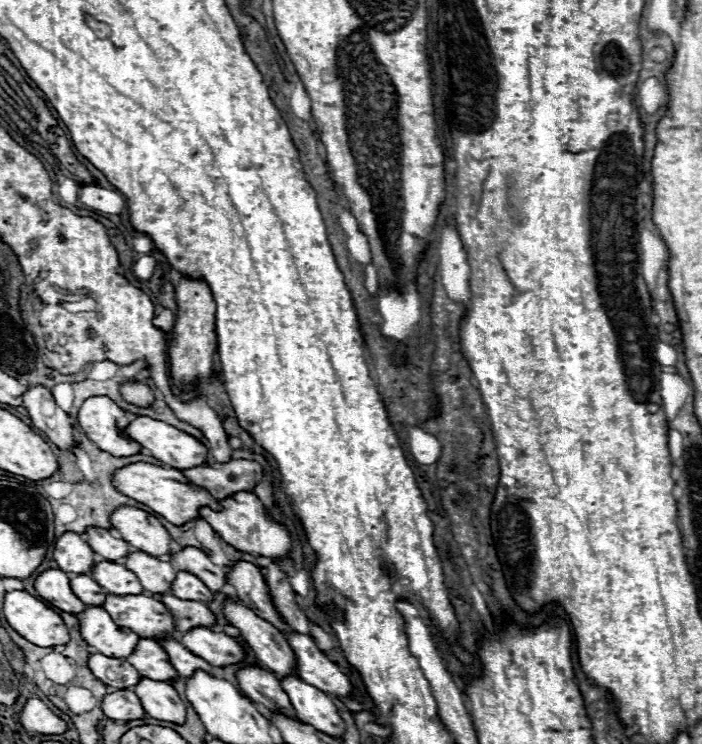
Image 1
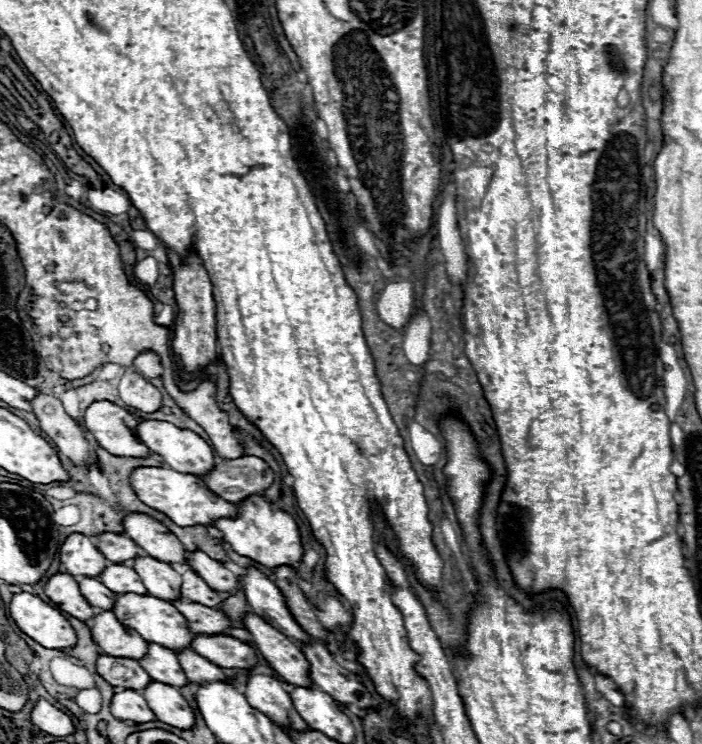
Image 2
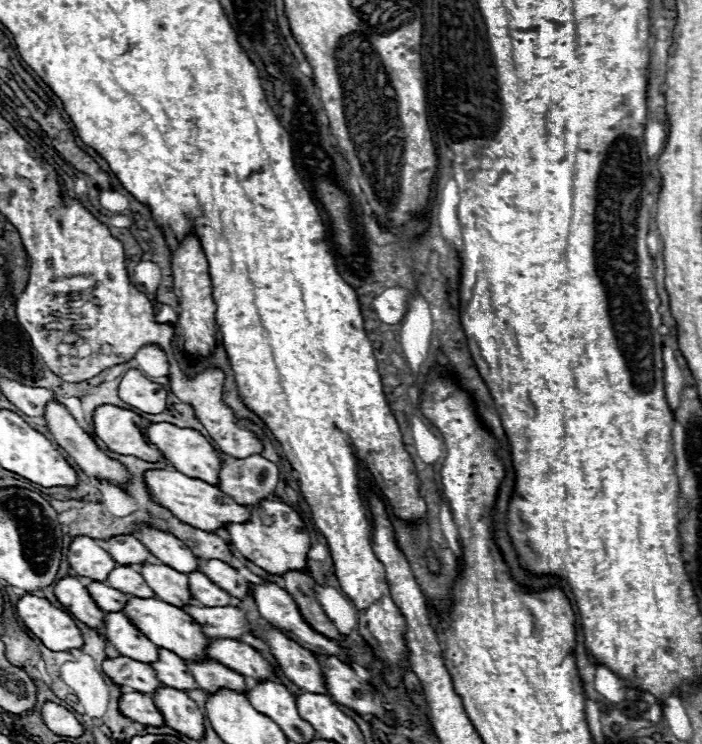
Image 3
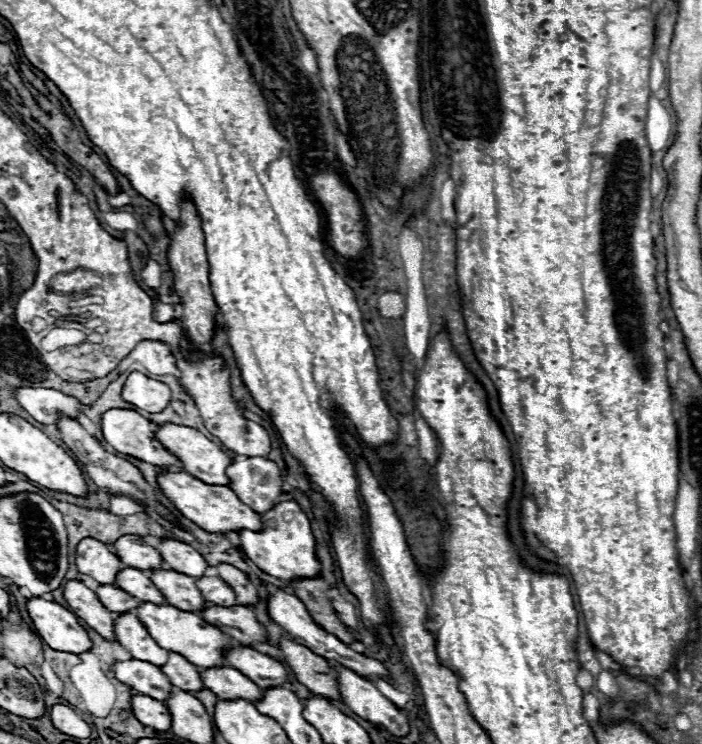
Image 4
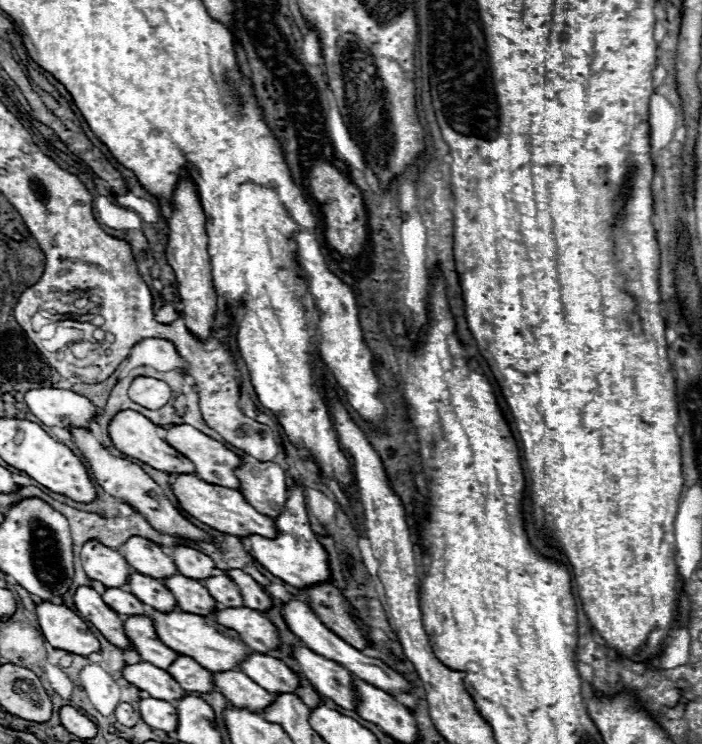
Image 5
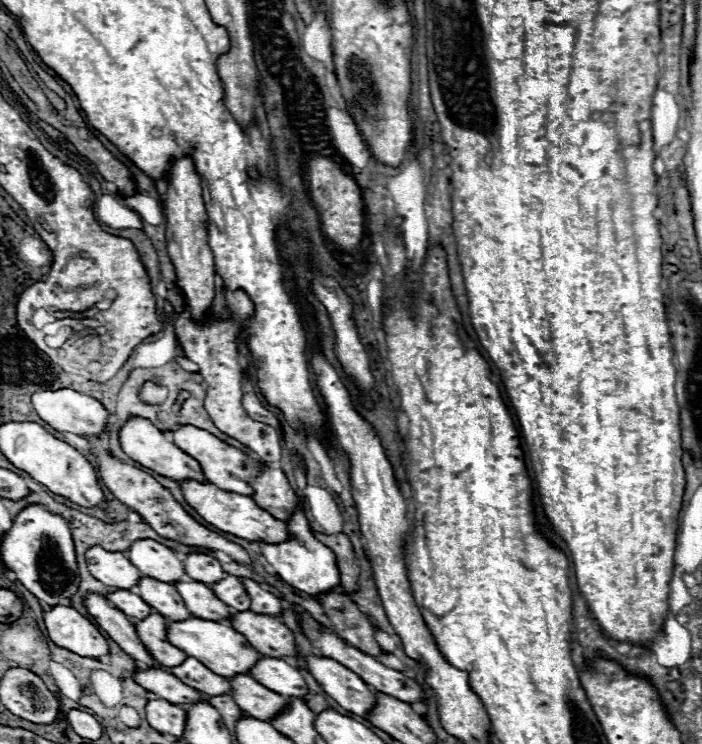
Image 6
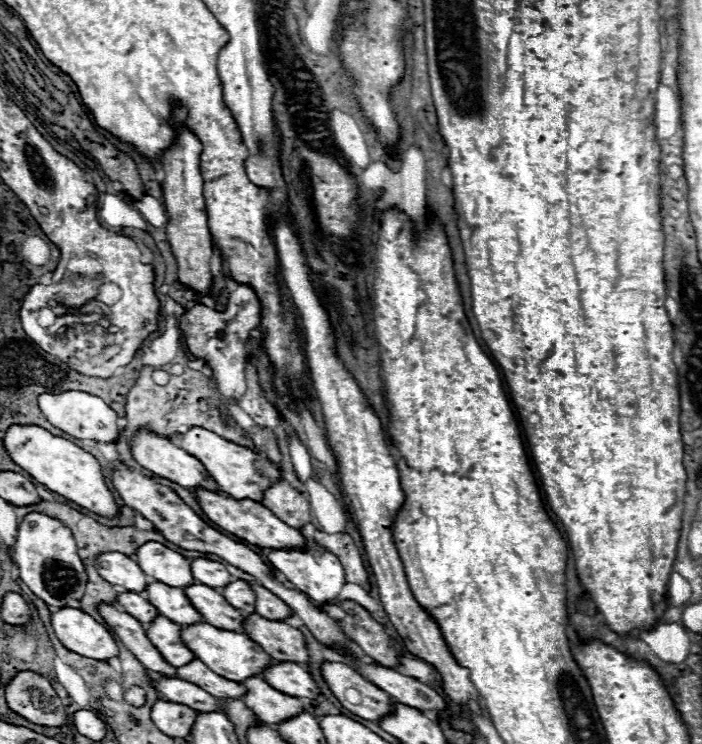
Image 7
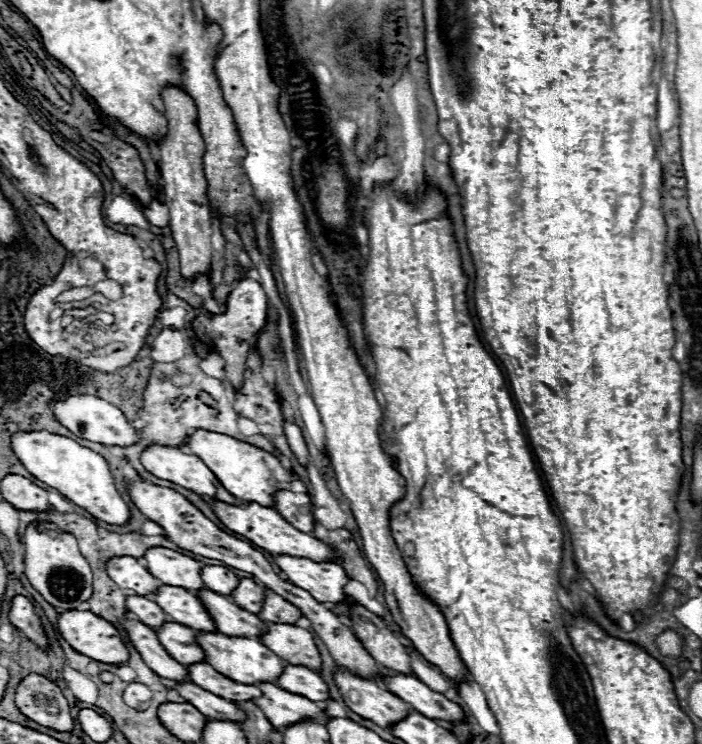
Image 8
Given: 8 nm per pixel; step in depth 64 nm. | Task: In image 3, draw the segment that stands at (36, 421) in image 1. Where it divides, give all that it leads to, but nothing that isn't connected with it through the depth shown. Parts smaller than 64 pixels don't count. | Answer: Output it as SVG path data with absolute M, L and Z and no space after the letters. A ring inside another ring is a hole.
M50 402L50 404L48 404L48 408L46 408L46 422L48 422L48 428L50 428L50 432L54 434L56 442L66 450L66 454L68 454L90 478L94 478L94 480L106 480L106 482L110 482L110 484L114 484L114 486L122 486L122 484L126 484L126 482L130 480L130 474L128 474L128 470L124 468L124 464L120 464L118 460L114 460L114 458L110 458L110 456L106 456L106 454L98 448L98 444L94 442L94 438L78 426L78 422L70 416L70 412L68 412L62 404L58 404L58 402Z

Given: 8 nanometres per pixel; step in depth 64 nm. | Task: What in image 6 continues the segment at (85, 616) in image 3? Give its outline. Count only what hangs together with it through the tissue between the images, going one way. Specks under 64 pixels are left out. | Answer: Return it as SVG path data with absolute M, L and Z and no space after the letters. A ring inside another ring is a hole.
M88 594L86 598L86 608L92 614L94 622L116 642L120 644L120 648L130 654L134 660L144 662L148 668L162 668L160 664L156 664L156 660L152 658L152 654L144 648L144 644L140 644L138 632L136 628L132 628L132 620L120 612L118 608L114 608L104 596L98 594Z

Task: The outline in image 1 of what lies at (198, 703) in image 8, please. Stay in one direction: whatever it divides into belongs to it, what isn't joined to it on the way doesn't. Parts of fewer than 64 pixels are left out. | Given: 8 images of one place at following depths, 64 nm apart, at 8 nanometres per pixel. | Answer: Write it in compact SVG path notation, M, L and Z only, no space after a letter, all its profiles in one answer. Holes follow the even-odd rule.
M98 652L90 654L88 666L98 680L112 688L134 688L142 678L142 674L136 672L136 668L132 668L126 660L100 656Z

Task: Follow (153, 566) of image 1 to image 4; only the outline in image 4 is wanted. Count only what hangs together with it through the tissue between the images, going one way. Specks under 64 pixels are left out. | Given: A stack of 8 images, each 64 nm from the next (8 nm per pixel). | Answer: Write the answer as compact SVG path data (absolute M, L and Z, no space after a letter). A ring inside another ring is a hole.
M158 570L150 572L150 580L156 584L156 588L160 588L168 604L196 614L206 608L206 600L196 586L196 578L190 578L174 570Z

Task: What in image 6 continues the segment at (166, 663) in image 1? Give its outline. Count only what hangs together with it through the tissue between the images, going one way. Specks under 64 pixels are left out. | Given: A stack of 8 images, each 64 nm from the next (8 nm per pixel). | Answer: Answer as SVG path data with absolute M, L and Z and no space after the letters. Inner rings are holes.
M186 658L184 664L170 668L170 672L184 684L204 692L206 696L224 696L232 692L232 684L228 684L226 678L214 674L196 658Z

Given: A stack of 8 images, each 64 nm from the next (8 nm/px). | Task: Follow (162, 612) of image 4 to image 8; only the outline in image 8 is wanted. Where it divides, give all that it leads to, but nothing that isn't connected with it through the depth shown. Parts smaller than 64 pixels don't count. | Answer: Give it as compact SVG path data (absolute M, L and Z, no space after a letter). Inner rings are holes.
M196 632L198 644L202 646L208 664L212 664L218 672L224 672L224 676L242 682L242 684L260 684L260 682L270 682L274 684L284 668L288 666L286 660L276 656L272 650L268 650L262 642L254 638L236 638L236 636L226 636L226 634L212 634L212 632Z

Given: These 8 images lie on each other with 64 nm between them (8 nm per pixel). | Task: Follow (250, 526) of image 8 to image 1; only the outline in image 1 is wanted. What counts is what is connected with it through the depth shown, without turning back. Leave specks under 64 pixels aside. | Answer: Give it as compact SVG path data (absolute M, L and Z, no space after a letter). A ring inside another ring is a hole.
M136 462L136 464L130 464L130 466L122 468L116 474L114 486L120 492L124 492L126 496L146 504L150 510L164 516L168 522L172 522L176 526L182 526L186 522L192 522L192 520L200 518L198 510L204 508L204 506L208 506L216 512L222 510L222 504L208 490L190 484L190 480L174 468L162 468L162 466L154 466L154 464L146 464L146 462Z

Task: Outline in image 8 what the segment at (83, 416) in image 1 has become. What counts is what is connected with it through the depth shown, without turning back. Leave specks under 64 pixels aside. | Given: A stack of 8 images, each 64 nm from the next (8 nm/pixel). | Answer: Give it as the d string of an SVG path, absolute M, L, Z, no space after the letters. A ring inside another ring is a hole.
M150 446L144 454L142 454L142 464L148 472L152 472L156 478L162 478L162 480L168 480L168 482L174 482L182 488L188 488L192 492L196 492L198 496L202 496L204 500L220 500L220 502L226 502L226 504L242 504L236 496L232 496L222 484L220 480L212 474L212 470L196 456L192 454L184 454L182 450L178 448L166 448L166 446Z

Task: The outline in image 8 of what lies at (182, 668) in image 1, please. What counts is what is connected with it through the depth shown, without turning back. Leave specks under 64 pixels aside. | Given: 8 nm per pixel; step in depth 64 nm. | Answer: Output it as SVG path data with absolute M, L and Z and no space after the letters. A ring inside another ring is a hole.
M256 684L262 696L252 700L276 728L286 728L300 720L328 722L330 716L320 708L320 704L278 688L276 684Z

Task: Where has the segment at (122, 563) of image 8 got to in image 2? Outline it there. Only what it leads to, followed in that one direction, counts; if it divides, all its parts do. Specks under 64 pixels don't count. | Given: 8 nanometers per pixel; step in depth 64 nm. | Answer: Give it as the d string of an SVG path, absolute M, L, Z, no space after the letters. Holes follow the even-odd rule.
M70 534L60 548L60 560L72 576L100 576L108 566L104 554L84 534Z

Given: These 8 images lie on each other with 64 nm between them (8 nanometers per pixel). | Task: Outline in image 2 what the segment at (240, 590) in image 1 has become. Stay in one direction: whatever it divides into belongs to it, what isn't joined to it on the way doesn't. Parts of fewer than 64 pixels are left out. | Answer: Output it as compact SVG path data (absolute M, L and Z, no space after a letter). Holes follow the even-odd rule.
M248 568L248 576L242 576L240 584L248 598L252 612L256 612L264 620L268 620L268 624L272 624L276 630L280 630L288 638L294 638L300 642L316 640L300 628L300 624L294 620L294 616L288 610L284 594L260 570Z

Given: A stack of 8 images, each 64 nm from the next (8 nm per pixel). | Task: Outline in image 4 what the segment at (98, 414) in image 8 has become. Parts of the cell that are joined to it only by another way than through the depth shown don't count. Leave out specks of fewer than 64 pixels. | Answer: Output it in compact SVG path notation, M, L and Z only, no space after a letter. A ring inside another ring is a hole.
M20 388L16 392L20 406L42 424L56 424L58 414L78 418L82 402L54 388Z

